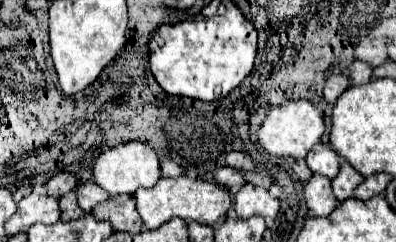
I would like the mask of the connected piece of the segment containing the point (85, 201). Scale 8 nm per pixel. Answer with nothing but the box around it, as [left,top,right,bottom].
[76,180,108,212]

